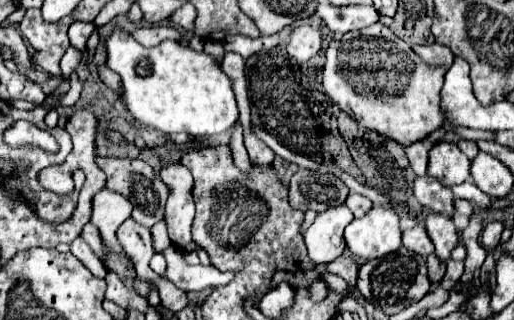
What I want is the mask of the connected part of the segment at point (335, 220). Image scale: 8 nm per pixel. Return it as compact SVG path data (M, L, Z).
M345 205L317 213L317 219L305 233L305 245L313 263L325 265L341 257L345 249L343 229L351 219L353 213Z

